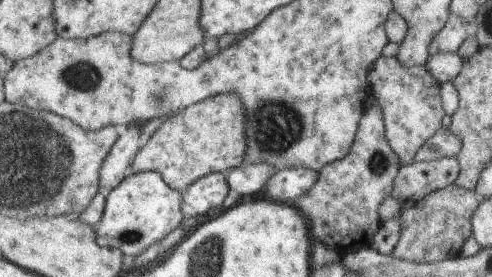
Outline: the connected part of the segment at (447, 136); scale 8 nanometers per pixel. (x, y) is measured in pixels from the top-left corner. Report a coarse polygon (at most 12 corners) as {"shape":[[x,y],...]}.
{"shape":[[439,129],[417,153],[417,163],[457,159],[463,141]]}

